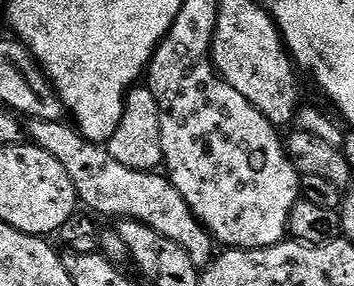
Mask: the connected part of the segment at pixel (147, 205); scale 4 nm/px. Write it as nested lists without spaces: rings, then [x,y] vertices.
[[[28,120],[27,139],[32,146],[43,149],[67,169],[67,177],[71,177],[71,185],[75,185],[75,193],[82,204],[85,203],[94,216],[110,215],[113,221],[134,219],[155,233],[163,233],[163,237],[171,237],[175,245],[183,245],[187,249],[187,257],[199,268],[204,269],[215,258],[215,240],[206,231],[205,226],[193,215],[193,210],[183,201],[183,193],[175,189],[175,185],[164,174],[157,171],[140,171],[127,169],[120,161],[111,157],[108,146],[92,143],[84,139],[76,126],[69,121]]]

